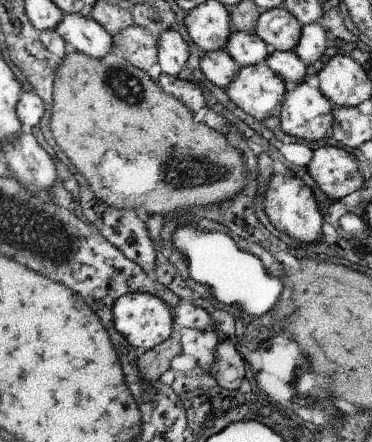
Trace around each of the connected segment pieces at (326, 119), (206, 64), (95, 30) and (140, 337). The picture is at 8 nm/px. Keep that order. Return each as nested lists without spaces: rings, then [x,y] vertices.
[[[303,80],[285,92],[279,106],[279,126],[285,134],[315,142],[325,138],[327,128],[333,126],[333,108],[319,88],[311,88]]]
[[[213,50],[205,52],[199,60],[199,70],[203,76],[213,82],[219,88],[227,88],[233,80],[233,76],[239,72],[239,66],[225,50]]]
[[[63,14],[61,22],[55,26],[55,32],[67,42],[67,48],[73,52],[81,52],[97,60],[113,52],[111,34],[107,34],[103,26],[89,16]]]
[[[127,294],[113,306],[113,326],[137,350],[153,350],[171,334],[171,312],[153,294]]]

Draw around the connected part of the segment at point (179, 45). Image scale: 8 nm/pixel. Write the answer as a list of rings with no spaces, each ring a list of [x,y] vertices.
[[[163,30],[157,38],[157,62],[161,68],[161,74],[177,76],[181,66],[185,66],[189,58],[189,48],[181,40],[181,36],[175,30]]]

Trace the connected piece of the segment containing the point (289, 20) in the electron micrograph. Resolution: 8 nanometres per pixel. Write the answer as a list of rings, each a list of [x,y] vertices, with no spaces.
[[[279,6],[259,14],[255,34],[269,46],[269,50],[289,52],[295,48],[301,28],[303,24],[299,24],[299,20],[289,10]]]

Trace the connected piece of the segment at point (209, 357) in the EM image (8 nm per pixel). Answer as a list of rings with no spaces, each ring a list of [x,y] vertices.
[[[181,328],[179,330],[181,334],[181,352],[183,354],[189,354],[197,360],[197,366],[209,374],[211,368],[213,368],[213,362],[215,362],[215,354],[217,354],[217,336],[215,332],[207,330],[207,332],[199,332],[199,330],[187,330],[187,328]]]

